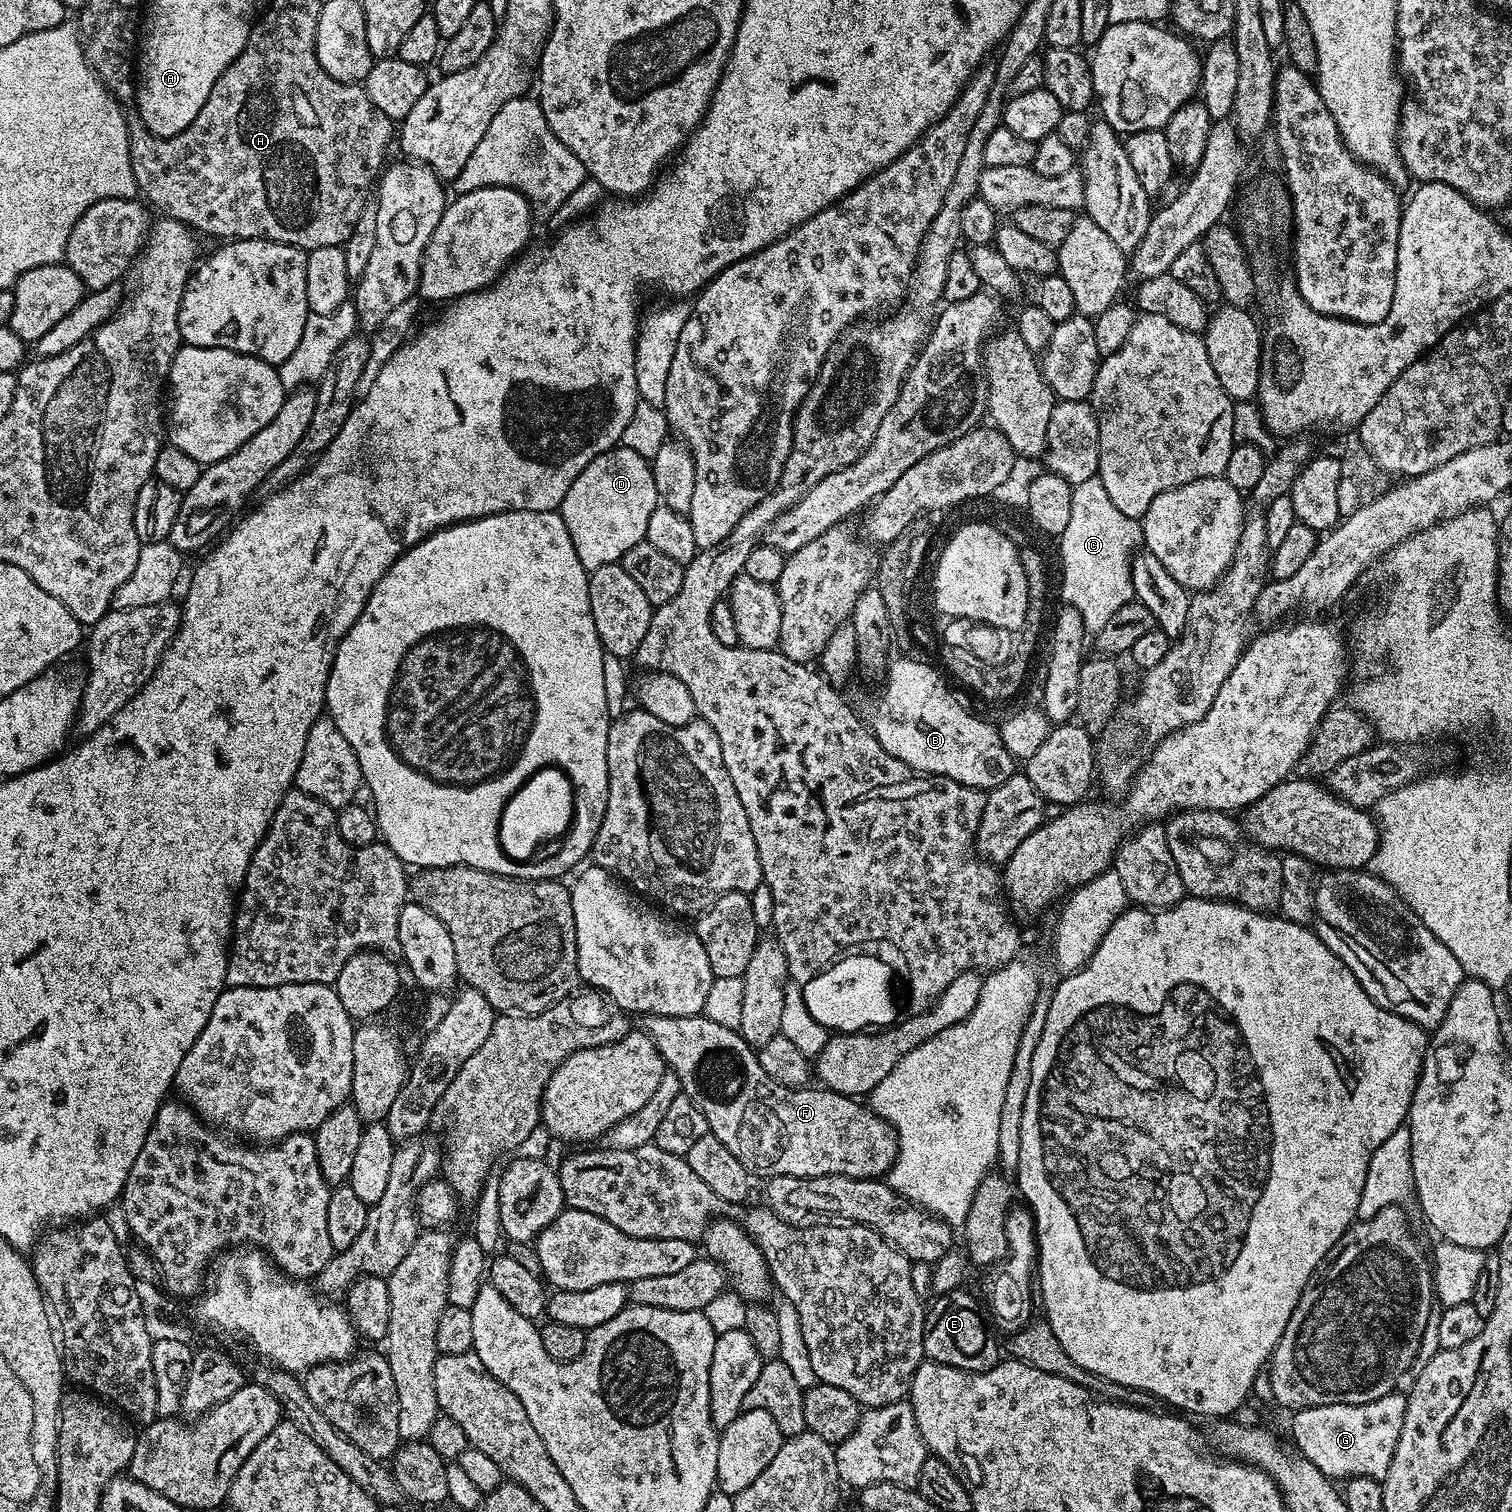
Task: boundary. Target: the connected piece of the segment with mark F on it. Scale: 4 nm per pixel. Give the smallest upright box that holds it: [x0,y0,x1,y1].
[639,1014,896,1180]

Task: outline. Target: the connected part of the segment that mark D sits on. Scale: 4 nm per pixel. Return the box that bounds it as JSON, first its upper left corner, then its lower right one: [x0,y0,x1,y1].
[558,446,657,574]

